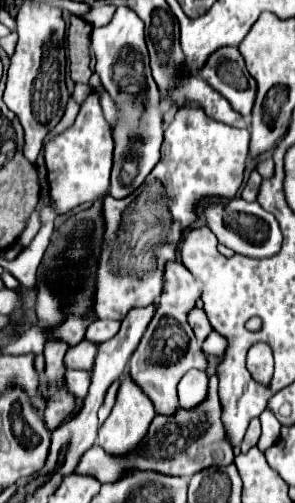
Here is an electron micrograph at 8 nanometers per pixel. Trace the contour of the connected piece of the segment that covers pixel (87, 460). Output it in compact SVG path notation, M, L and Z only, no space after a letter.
M211 376L209 394L201 406L195 406L193 410L185 410L179 406L177 414L171 414L171 416L157 414L151 422L147 436L141 440L141 446L137 446L137 450L133 450L133 454L125 454L123 458L105 454L105 450L101 450L101 446L89 448L83 454L75 472L93 476L99 482L117 482L133 470L153 470L153 472L169 474L169 476L193 476L195 472L203 470L203 468L225 466L231 462L233 462L233 446L229 446L229 440L225 438L225 426L221 422L217 376Z

